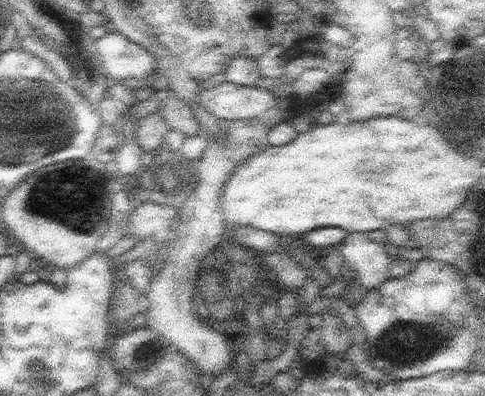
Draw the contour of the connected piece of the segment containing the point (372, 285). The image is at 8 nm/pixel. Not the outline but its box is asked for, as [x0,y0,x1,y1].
[339,234,396,292]

